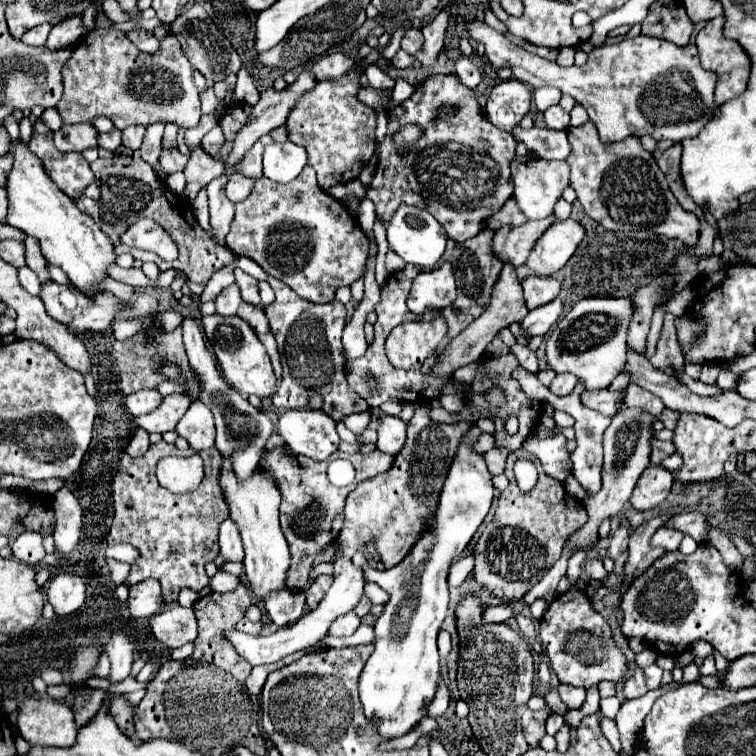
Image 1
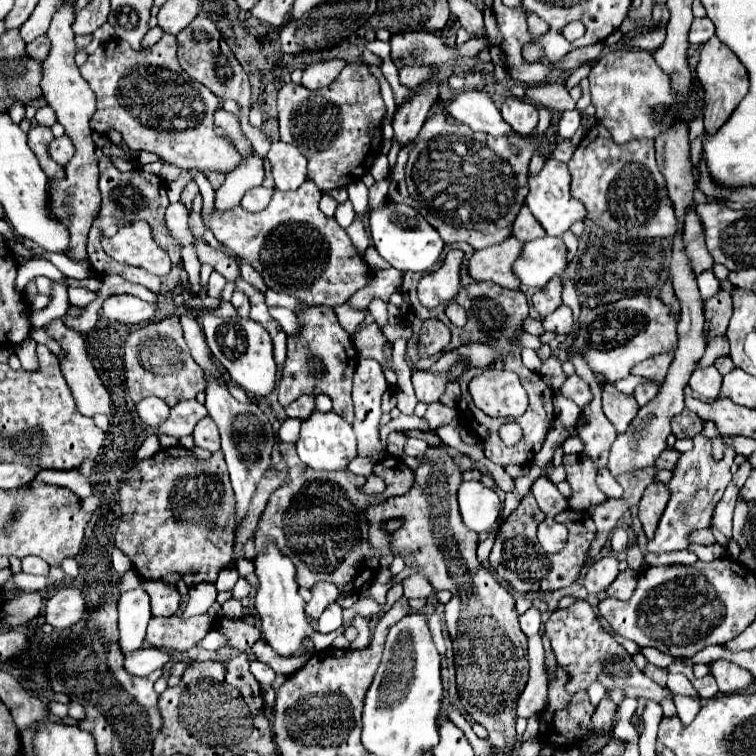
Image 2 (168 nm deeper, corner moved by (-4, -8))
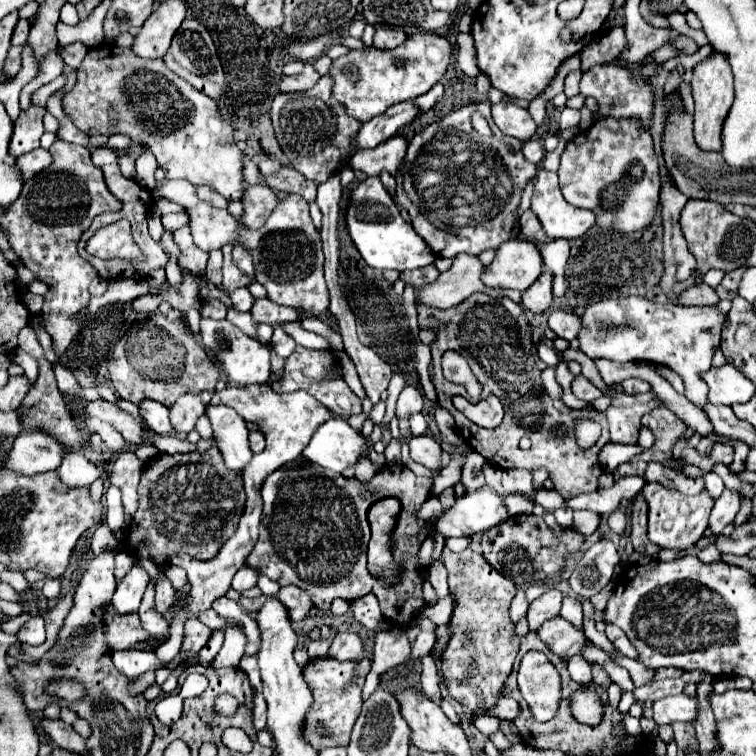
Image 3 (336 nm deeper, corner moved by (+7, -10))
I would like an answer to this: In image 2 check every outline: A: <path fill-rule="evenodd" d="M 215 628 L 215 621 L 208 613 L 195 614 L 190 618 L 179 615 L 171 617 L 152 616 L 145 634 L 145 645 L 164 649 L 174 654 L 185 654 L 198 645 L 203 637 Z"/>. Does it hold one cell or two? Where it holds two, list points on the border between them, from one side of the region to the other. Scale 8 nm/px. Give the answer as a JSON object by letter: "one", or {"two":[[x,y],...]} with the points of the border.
{"A":"one"}

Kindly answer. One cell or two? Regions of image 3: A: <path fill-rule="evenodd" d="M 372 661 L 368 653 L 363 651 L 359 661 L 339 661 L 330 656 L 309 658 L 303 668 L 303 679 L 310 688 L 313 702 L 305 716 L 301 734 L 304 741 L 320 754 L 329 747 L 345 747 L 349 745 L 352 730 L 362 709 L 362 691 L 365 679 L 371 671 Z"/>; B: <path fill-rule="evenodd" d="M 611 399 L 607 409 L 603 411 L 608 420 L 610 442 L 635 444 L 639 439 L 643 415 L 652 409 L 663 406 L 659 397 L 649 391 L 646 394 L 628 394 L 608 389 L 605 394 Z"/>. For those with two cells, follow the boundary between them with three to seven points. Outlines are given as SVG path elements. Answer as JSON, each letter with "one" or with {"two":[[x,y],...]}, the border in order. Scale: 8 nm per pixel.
{"A":"one","B":"one"}

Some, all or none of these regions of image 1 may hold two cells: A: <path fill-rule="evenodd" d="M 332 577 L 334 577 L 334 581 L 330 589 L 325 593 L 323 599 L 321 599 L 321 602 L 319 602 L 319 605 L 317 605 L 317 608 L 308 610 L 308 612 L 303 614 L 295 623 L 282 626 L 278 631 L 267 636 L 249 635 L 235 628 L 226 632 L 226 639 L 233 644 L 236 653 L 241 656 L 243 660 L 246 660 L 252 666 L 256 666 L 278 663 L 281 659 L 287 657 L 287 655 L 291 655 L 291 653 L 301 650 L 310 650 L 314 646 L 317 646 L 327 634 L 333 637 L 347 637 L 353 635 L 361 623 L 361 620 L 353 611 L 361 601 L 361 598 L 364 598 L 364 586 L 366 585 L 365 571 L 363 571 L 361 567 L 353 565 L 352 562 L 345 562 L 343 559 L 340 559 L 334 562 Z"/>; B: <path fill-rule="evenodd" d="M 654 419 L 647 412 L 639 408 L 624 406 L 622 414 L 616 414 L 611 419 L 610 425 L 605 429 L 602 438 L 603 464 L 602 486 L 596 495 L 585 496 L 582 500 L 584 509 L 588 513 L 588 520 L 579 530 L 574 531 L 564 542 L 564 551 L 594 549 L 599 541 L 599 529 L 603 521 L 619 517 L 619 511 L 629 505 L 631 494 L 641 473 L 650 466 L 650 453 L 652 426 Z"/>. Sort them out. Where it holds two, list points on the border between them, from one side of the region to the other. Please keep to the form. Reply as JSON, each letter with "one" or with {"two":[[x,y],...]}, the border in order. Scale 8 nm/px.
{"A":{"two":[[352,612],[349,611],[340,615],[328,627],[328,633]]},"B":"one"}

